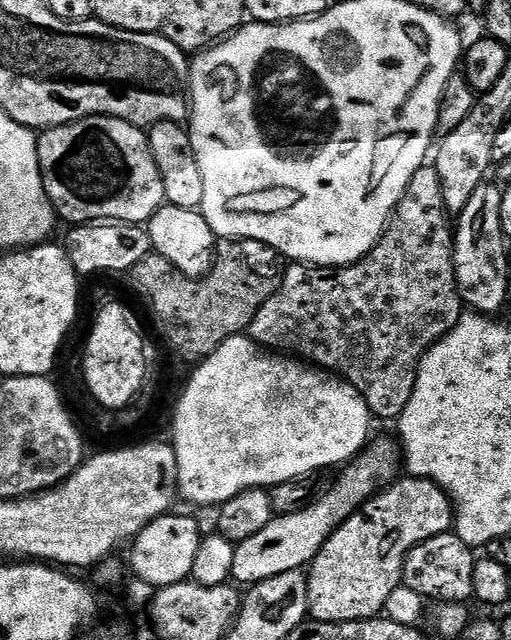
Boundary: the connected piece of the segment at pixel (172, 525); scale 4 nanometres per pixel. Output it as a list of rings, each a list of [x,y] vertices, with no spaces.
[[[172,512],[166,516],[160,516],[145,527],[132,542],[129,569],[131,573],[133,570],[139,581],[149,587],[174,585],[191,577],[194,561],[204,536],[194,519],[177,514]]]

